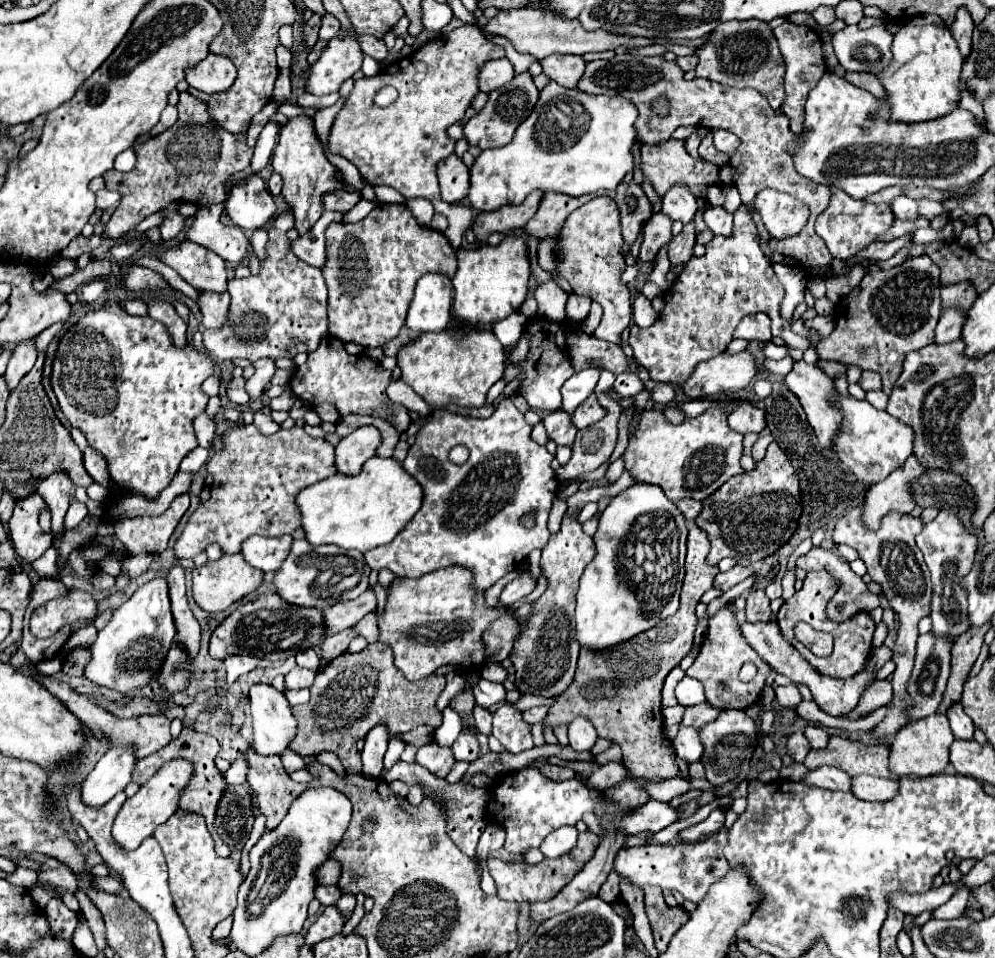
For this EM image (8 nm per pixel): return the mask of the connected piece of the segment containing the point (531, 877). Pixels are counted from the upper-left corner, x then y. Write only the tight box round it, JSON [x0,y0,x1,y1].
[489,832,597,902]

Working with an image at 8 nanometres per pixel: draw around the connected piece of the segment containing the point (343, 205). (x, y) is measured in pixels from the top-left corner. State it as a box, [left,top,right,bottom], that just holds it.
[323,190,361,212]

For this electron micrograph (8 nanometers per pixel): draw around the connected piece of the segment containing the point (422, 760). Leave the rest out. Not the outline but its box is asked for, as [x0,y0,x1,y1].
[415,740,457,778]

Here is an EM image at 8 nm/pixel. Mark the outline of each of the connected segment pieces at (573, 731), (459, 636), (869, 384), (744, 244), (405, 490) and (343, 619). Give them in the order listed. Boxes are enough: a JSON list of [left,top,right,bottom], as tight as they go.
[[569,718,597,752],[379,566,515,680],[859,372,881,392],[629,204,809,386],[297,456,423,552],[325,588,377,636]]

